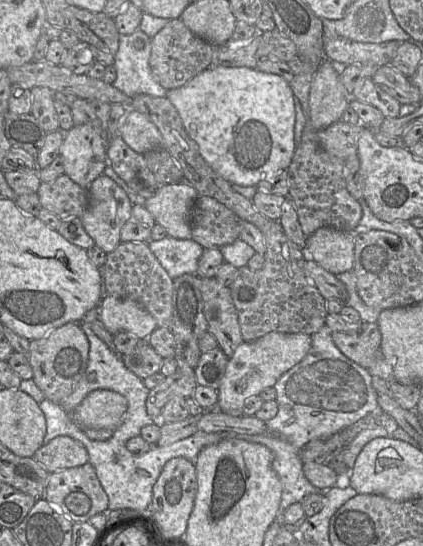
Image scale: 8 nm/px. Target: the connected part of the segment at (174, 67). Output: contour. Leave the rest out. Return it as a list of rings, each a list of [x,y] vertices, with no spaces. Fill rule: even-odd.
[[[181,19],[170,20],[151,38],[151,75],[167,91],[182,87],[210,66],[217,48],[195,35]]]

